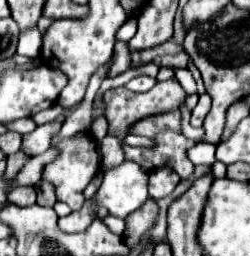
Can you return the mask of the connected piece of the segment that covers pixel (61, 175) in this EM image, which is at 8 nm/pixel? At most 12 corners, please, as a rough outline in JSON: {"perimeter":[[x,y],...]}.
{"perimeter":[[77,134],[45,166],[57,200],[73,212],[99,172],[97,142]]}

